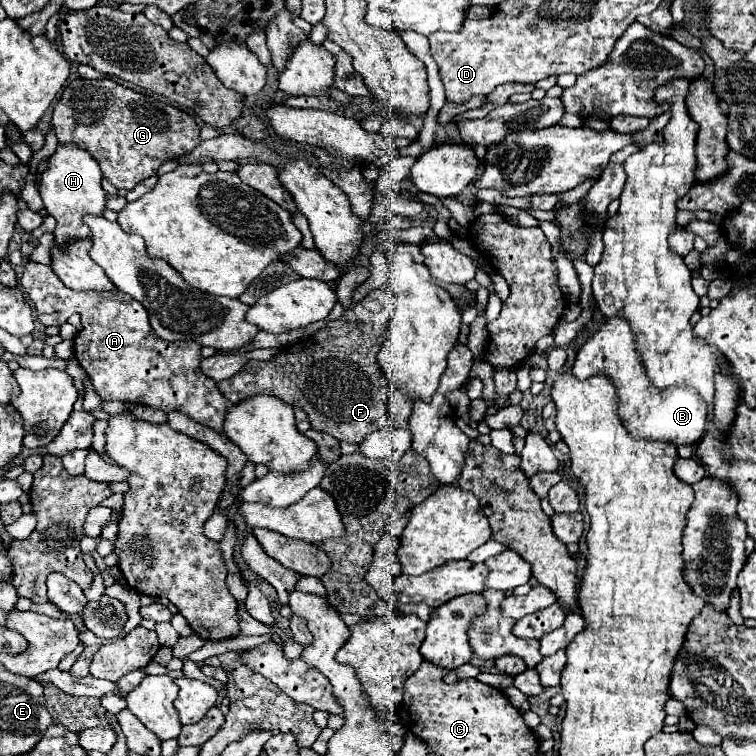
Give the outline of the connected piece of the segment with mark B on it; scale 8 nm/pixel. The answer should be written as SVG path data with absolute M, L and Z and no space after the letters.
M622 317L606 319L604 325L598 327L596 333L580 345L572 371L574 371L574 377L580 381L590 379L592 375L606 375L614 383L616 397L618 397L618 417L620 417L622 425L638 439L654 439L654 441L664 441L664 443L674 443L674 445L696 445L702 439L702 435L706 433L708 405L704 403L704 399L690 385L668 387L668 389L654 387L646 375L646 369L642 365L642 357L636 351L636 337L630 331L630 323Z

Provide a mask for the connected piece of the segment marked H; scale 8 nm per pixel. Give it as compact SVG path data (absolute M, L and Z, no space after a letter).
M74 143L58 145L54 155L48 157L48 167L40 175L40 197L46 211L58 221L54 237L56 245L68 243L68 239L90 239L90 229L82 223L82 215L102 215L106 209L106 193L100 187L102 171L98 161Z

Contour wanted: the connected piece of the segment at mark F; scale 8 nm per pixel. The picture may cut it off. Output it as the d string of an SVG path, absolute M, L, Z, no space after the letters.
M372 289L360 303L346 309L340 319L330 321L310 339L280 349L268 361L248 359L234 377L220 381L218 389L232 403L240 403L242 397L256 393L282 397L282 401L306 411L312 429L328 433L338 441L360 443L366 435L390 427L386 413L390 387L377 362L390 319L390 293Z

